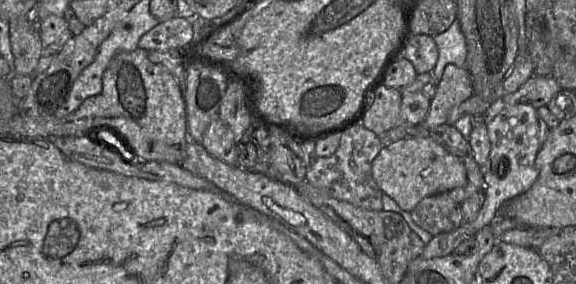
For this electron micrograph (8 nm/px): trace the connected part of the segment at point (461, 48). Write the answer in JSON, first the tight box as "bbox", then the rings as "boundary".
{"bbox":[428,18,467,86],"boundary":[[[457,18],[446,31],[433,39],[438,47],[439,56],[435,67],[428,73],[431,75],[431,83],[437,86],[448,64],[466,68],[467,45]]]}

